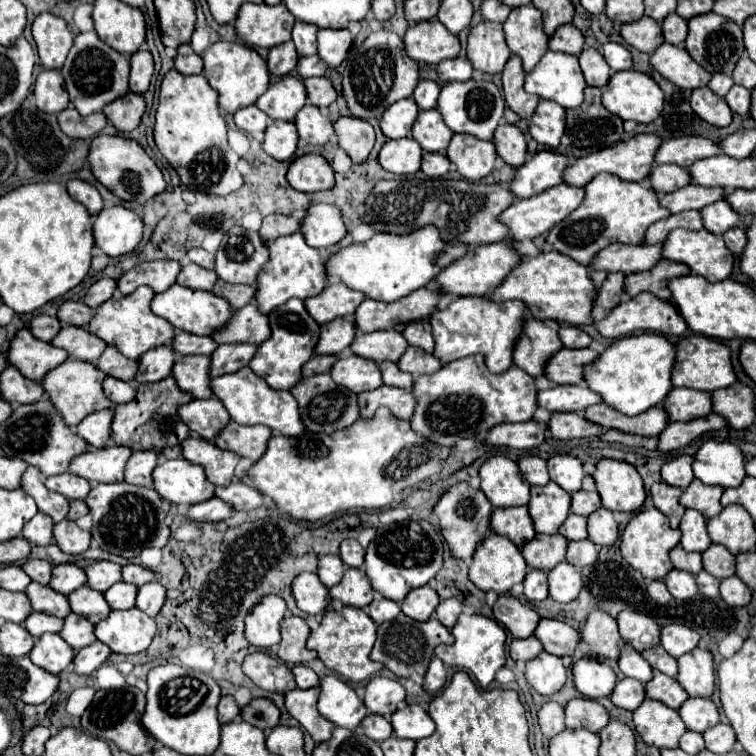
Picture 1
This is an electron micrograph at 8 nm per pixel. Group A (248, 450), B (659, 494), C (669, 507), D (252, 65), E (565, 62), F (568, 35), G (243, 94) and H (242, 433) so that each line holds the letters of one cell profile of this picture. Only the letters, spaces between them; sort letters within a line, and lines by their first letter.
A H
B C
D G
E
F

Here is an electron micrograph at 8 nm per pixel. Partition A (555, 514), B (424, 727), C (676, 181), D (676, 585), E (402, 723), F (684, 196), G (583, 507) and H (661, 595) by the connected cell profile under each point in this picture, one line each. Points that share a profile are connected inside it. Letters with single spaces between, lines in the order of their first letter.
A
B E
C
D
F
G
H

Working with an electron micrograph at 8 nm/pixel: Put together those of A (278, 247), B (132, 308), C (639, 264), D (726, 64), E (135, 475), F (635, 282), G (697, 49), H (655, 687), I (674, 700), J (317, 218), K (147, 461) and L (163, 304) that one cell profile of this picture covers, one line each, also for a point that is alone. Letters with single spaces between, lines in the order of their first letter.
A
B
C
D G
E K
F
H I
J
L

